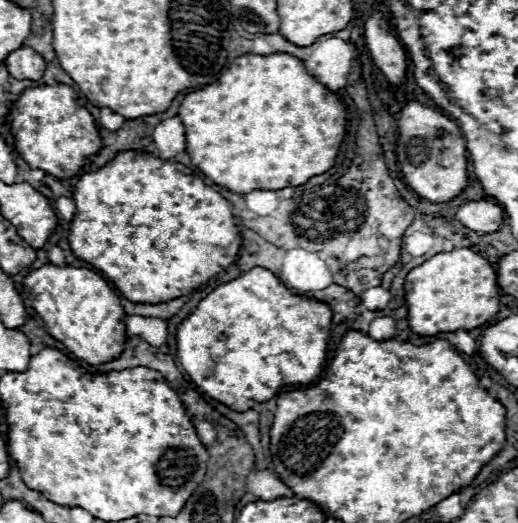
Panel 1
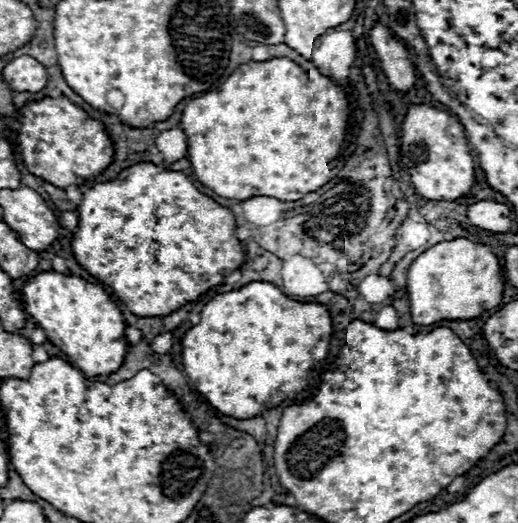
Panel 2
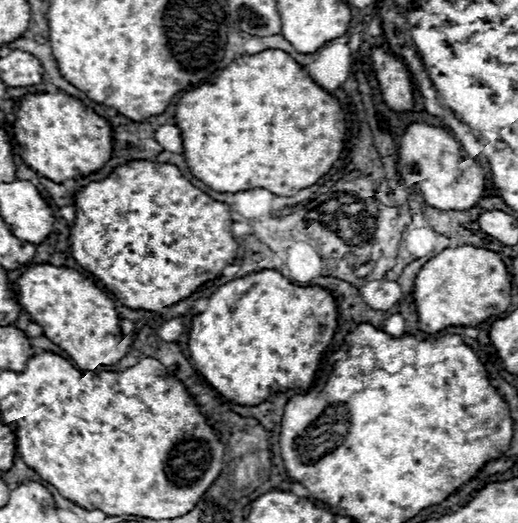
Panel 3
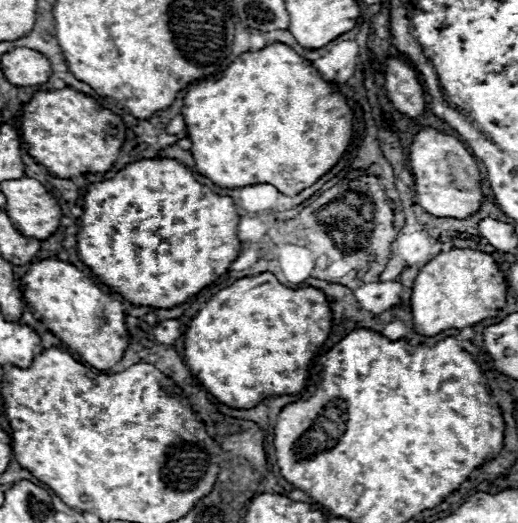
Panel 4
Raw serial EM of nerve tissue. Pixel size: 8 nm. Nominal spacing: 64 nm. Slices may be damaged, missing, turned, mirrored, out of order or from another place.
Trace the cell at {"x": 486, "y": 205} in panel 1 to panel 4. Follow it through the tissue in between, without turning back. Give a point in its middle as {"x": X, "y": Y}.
{"x": 502, "y": 238}

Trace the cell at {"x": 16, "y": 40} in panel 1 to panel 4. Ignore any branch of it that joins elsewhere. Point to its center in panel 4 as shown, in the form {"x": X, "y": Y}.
{"x": 9, "y": 6}

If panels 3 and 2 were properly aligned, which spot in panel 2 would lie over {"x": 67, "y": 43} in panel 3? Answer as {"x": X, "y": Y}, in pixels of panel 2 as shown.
{"x": 73, "y": 49}

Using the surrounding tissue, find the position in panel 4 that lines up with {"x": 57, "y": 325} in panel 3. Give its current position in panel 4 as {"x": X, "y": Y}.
{"x": 63, "y": 322}

